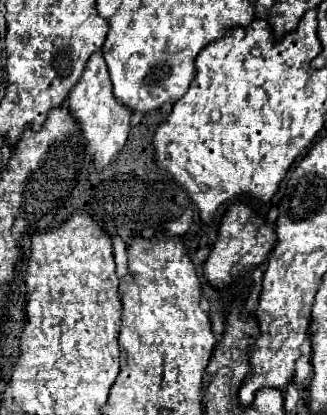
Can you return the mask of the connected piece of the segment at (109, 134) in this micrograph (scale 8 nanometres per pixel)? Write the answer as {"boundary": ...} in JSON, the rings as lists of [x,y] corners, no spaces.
{"boundary":[[[100,50],[90,58],[90,64],[86,66],[82,80],[78,80],[74,90],[70,90],[66,108],[78,122],[78,126],[86,138],[86,146],[92,150],[94,166],[96,168],[110,166],[118,158],[120,150],[126,146],[132,112],[126,112],[126,108],[122,108],[122,104],[118,104],[118,100],[114,100],[114,94],[110,88],[110,78],[108,78],[106,64],[102,60]]]}

